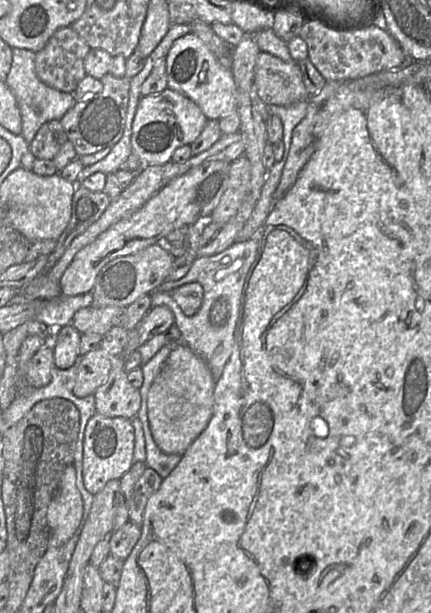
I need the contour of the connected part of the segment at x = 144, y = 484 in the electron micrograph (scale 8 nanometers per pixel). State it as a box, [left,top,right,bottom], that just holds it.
[129,466,162,525]

